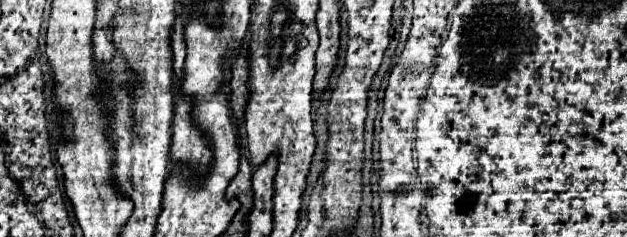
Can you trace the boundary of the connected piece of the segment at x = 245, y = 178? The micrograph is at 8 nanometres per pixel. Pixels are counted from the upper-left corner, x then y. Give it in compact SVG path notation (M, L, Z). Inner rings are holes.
M243 157L239 173L233 177L233 181L229 183L229 189L251 189L251 163L245 161L247 157Z

